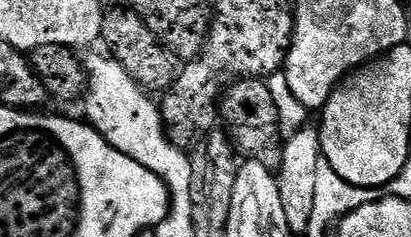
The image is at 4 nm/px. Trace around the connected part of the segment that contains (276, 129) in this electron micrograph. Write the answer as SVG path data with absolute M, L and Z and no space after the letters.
M240 79L231 82L220 100L220 119L235 151L243 160L277 169L282 166L284 146L282 115L278 112L278 103L274 100L268 84L269 82L261 79Z

